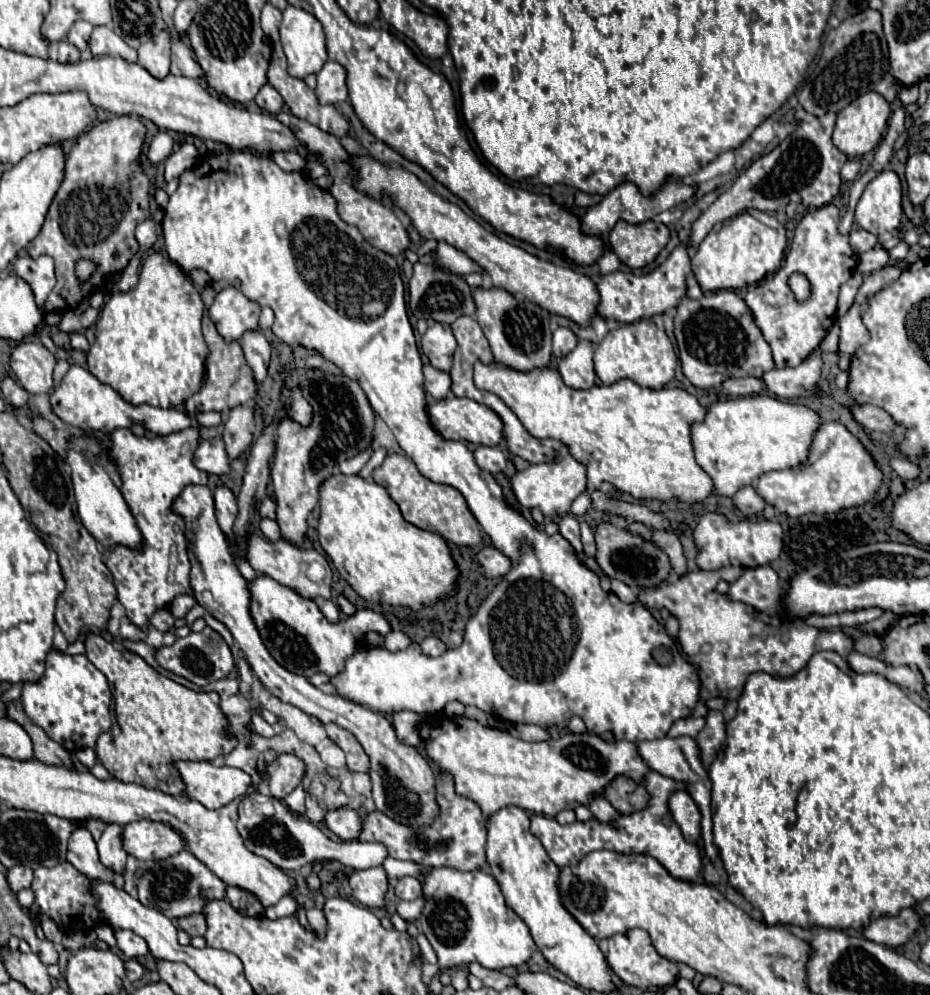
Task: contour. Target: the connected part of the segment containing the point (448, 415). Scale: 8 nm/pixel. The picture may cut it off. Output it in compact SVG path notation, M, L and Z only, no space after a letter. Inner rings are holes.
M448 396L444 400L432 400L426 406L430 424L434 430L446 438L446 440L456 440L456 442L470 442L476 446L496 446L502 440L502 422L500 418L486 406L470 400L470 398L456 398Z

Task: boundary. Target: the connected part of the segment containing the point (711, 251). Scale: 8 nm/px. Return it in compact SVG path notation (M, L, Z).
M750 209L714 226L692 256L692 272L704 292L740 290L772 274L786 252L786 229L772 214Z

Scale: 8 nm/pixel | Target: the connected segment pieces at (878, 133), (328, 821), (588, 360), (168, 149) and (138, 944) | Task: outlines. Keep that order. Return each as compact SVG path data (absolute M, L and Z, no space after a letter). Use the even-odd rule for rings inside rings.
M878 92L862 94L854 102L850 102L850 106L846 106L844 110L838 112L838 120L836 120L836 128L834 128L834 136L832 136L834 146L838 150L842 150L848 158L858 158L870 150L874 150L888 128L890 114L892 114L890 104Z
M338 808L338 810L328 810L324 816L324 826L334 832L340 840L354 840L358 838L358 832L362 828L360 818L354 810L348 808Z
M580 340L578 346L558 362L558 372L566 386L576 390L588 390L596 384L596 372L592 362L594 350L588 340Z
M160 132L153 139L150 148L145 154L146 159L151 163L158 163L166 159L173 151L175 141L168 132Z
M120 930L116 932L116 940L118 940L118 948L128 956L128 958L140 958L148 954L148 946L146 942L142 942L142 938L138 938L138 934L130 932L130 930Z

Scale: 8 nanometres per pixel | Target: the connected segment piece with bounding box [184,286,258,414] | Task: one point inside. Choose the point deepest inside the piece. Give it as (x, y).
(229, 382)

